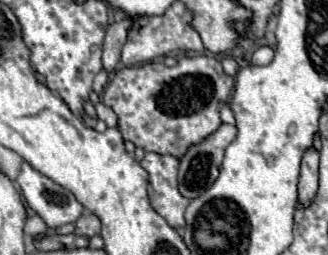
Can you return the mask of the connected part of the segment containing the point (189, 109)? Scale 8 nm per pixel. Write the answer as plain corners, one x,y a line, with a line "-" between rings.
194,56
182,58
176,66
168,68
162,62
146,62
142,66
130,66
118,70
106,84
102,102
110,106
118,116
118,130
124,140
134,142
138,148
156,154
170,154
182,158
190,144
198,144
198,140
206,140
206,136
214,134
220,126
220,104
226,104
234,88
234,78
222,70
222,64
210,56

